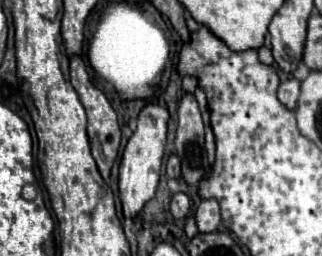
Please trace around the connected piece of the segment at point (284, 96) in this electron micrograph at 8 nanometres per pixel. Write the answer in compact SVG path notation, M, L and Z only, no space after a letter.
M290 78L290 80L286 80L286 82L280 84L280 88L278 88L278 100L288 110L294 110L296 108L298 96L300 96L300 82L296 78Z

